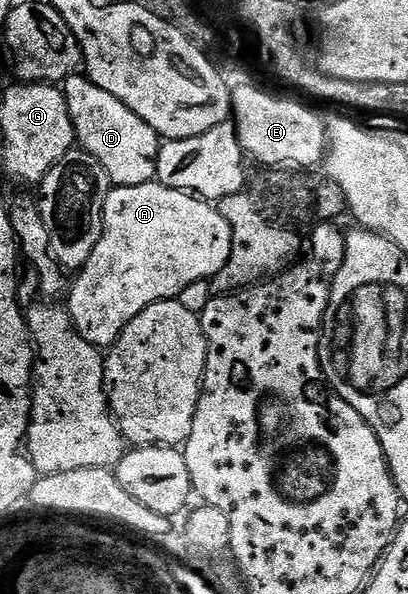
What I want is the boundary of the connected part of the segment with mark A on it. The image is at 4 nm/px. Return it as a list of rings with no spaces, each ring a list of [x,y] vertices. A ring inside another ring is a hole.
[[[158,180],[144,185],[120,185],[112,188],[105,199],[103,208],[103,230],[101,239],[97,239],[97,247],[93,247],[93,255],[83,268],[78,270],[79,277],[70,282],[69,296],[65,304],[71,313],[75,330],[90,345],[110,347],[125,331],[125,327],[145,307],[158,301],[170,301],[178,298],[189,283],[210,281],[229,263],[233,235],[225,215],[212,202],[195,196],[194,193],[182,193],[160,185]]]

